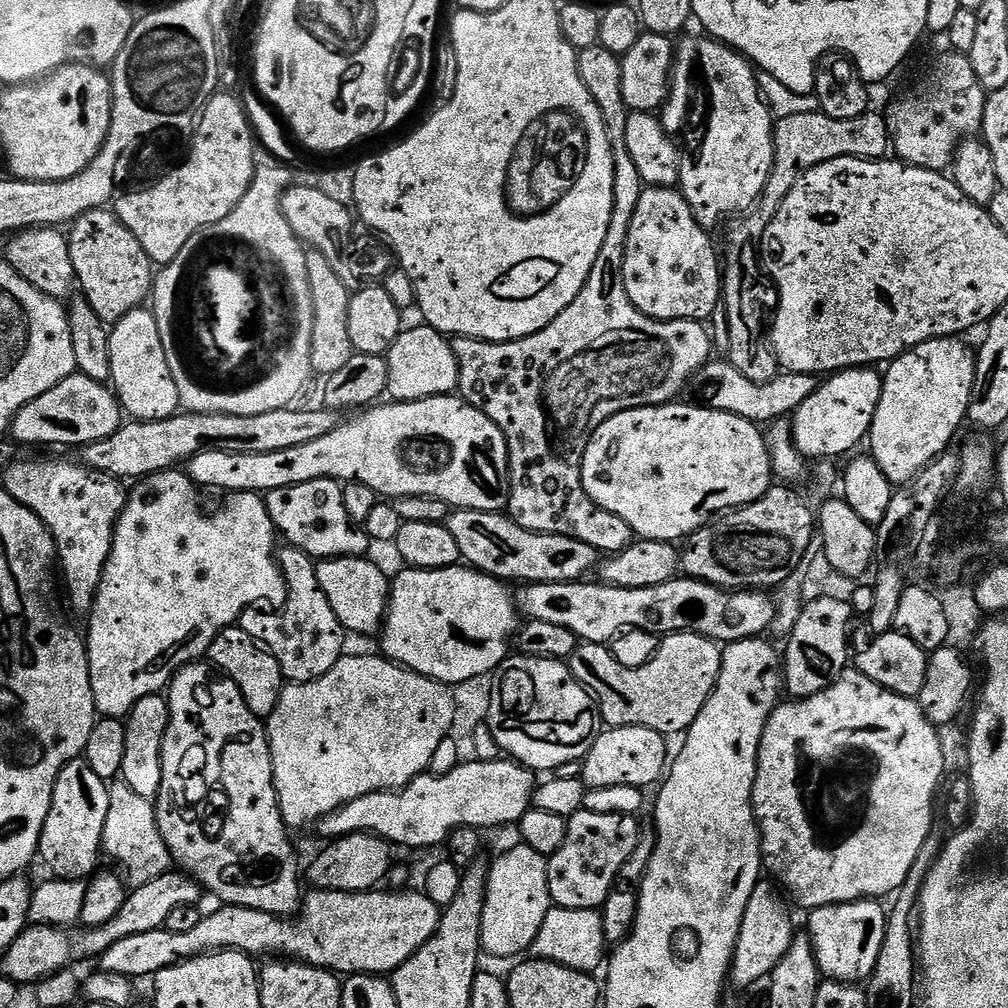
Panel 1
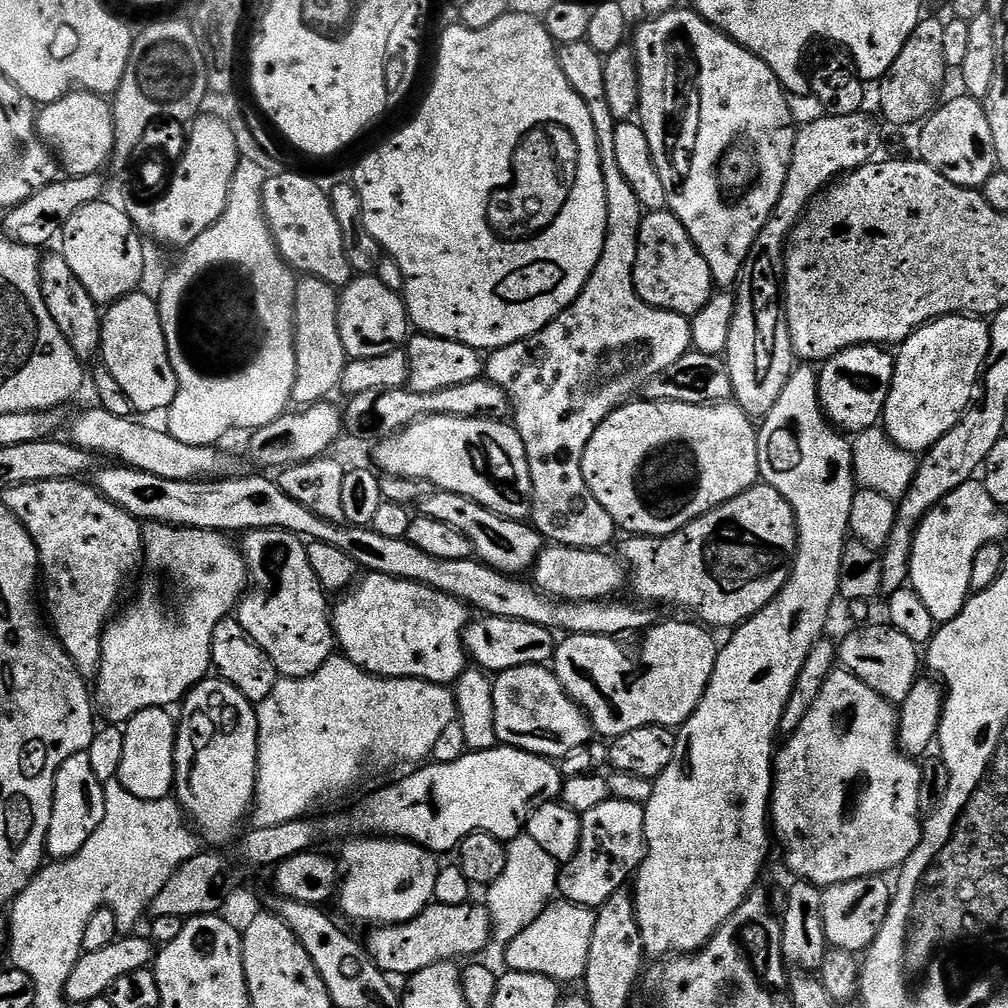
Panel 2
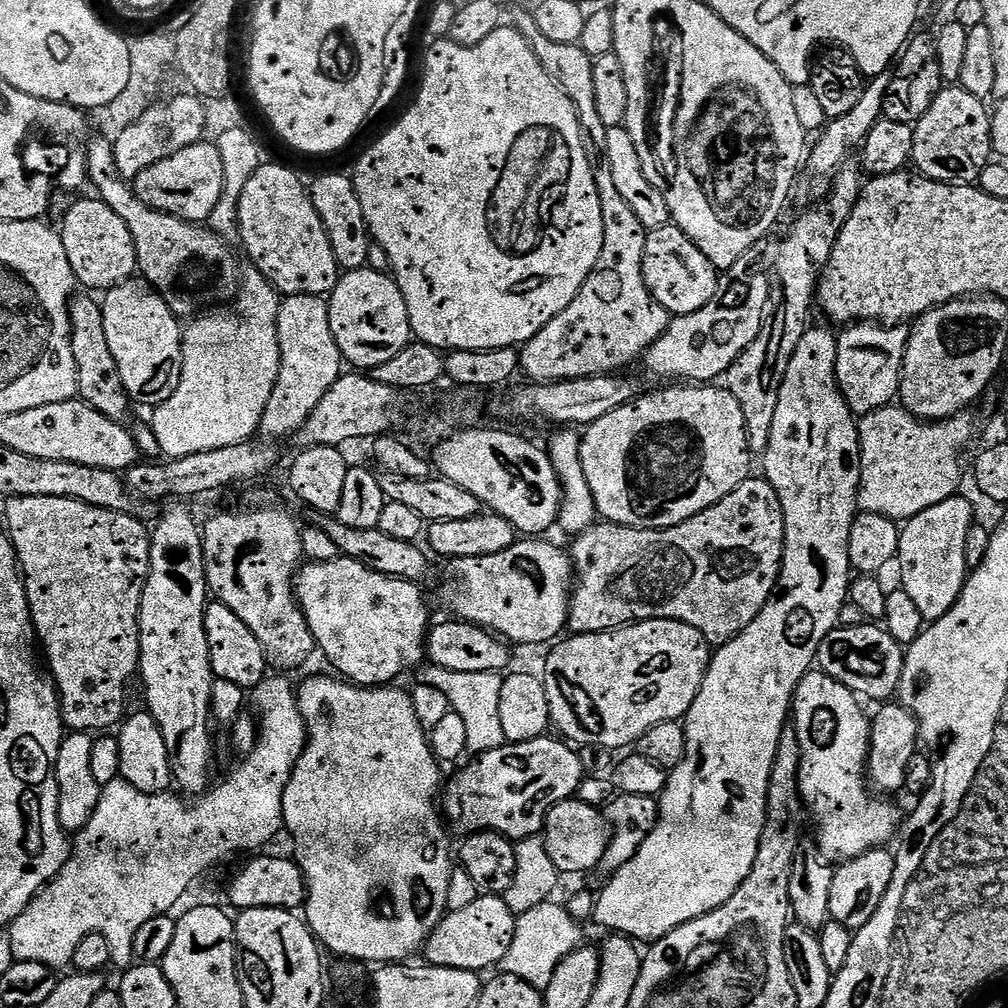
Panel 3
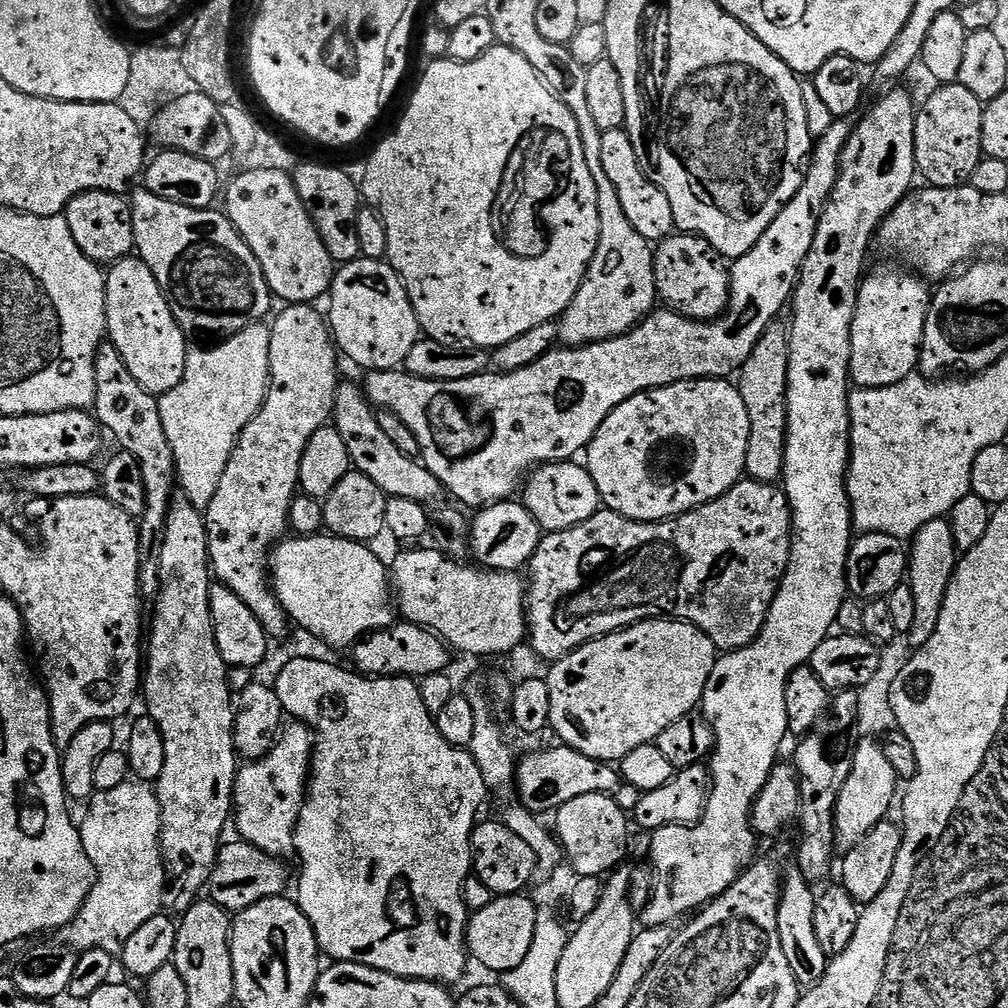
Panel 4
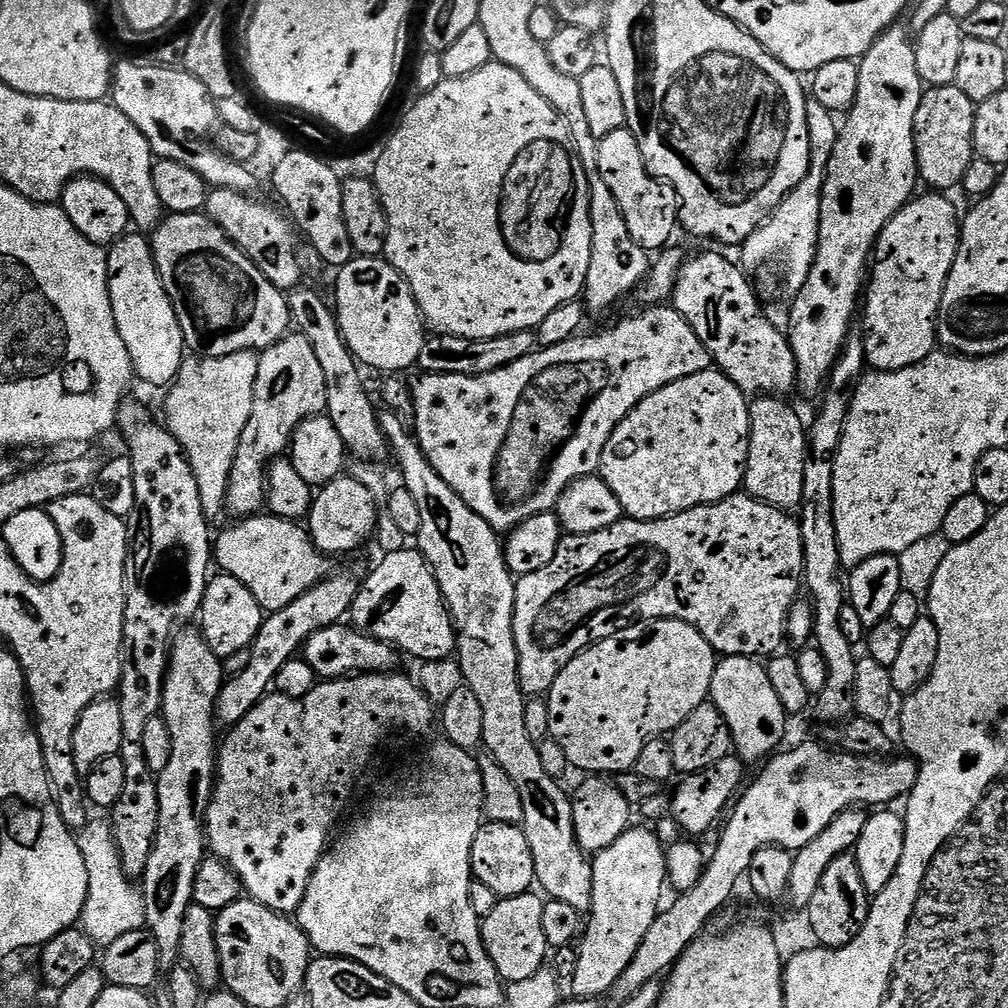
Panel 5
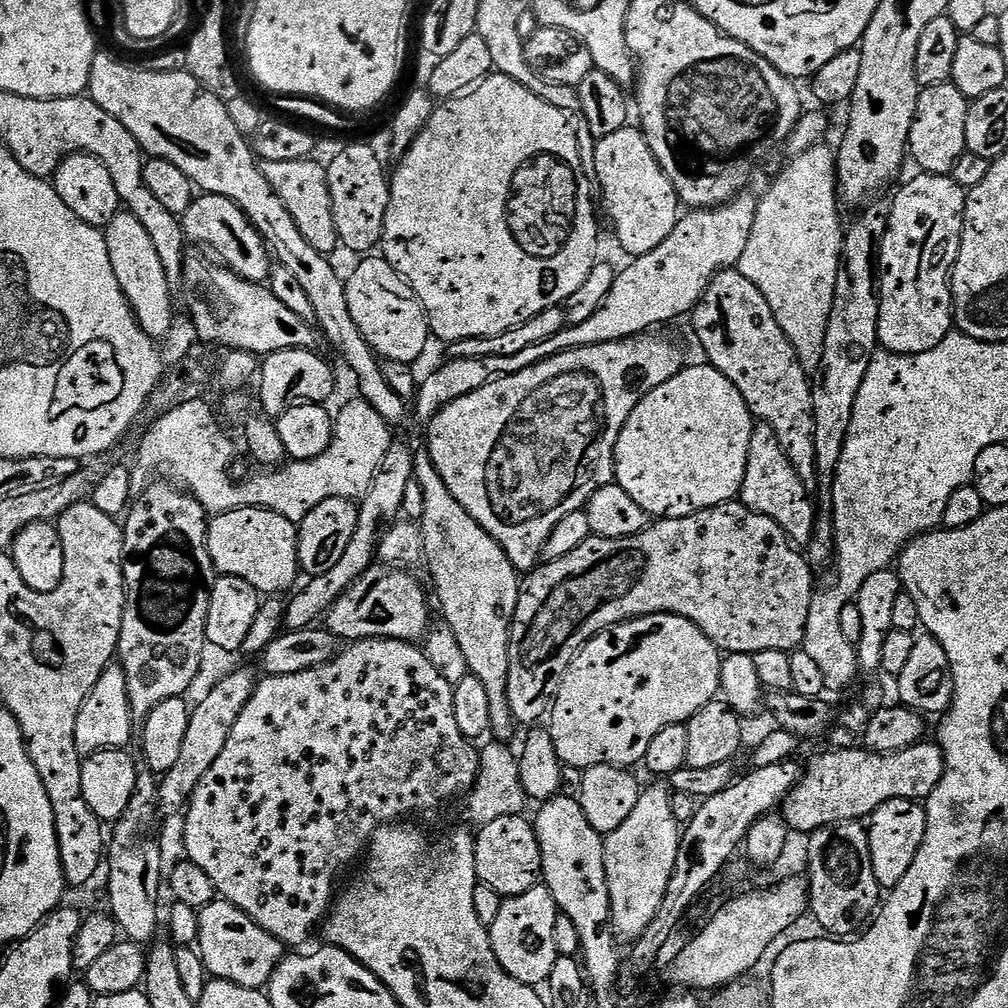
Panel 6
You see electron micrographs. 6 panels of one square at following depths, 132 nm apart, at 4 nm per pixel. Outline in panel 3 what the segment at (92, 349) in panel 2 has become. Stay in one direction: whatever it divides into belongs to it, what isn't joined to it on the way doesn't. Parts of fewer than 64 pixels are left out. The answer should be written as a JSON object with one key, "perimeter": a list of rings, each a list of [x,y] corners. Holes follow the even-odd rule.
{"perimeter":[[[73,295],[68,313],[72,319],[72,349],[74,350],[74,366],[78,366],[78,382],[80,383],[79,399],[85,400],[94,410],[106,414],[114,422],[124,424],[128,416],[130,397],[126,386],[122,386],[122,373],[118,371],[118,362],[114,362],[114,354],[110,354],[110,342],[106,342],[106,322],[104,310],[95,295]]]}

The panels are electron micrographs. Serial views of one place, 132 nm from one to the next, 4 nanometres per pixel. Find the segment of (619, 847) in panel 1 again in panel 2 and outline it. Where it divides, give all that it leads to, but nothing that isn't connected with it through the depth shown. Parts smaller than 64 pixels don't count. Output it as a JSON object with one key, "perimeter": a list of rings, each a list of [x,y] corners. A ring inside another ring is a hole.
{"perimeter":[[[609,798],[602,806],[586,810],[580,817],[580,841],[574,858],[560,870],[558,892],[565,901],[593,910],[599,910],[606,901],[625,887],[624,884],[635,877],[641,862],[644,861],[646,845],[644,843],[644,805],[634,802],[622,802]]]}

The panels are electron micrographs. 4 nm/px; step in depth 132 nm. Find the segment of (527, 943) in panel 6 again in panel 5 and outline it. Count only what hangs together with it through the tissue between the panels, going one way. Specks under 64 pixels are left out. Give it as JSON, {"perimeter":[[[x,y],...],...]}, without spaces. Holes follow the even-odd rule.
{"perimeter":[[[531,891],[497,899],[494,910],[490,910],[490,914],[483,917],[480,925],[486,954],[490,954],[490,962],[494,962],[500,979],[508,984],[532,978],[545,967],[544,959],[550,954],[545,931],[542,930],[545,901],[536,895],[535,891]]]}

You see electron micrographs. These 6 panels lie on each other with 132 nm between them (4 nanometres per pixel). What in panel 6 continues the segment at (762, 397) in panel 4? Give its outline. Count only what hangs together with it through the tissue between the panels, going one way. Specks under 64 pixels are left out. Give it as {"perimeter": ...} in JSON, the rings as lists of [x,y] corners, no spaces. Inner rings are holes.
{"perimeter":[[[757,423],[753,427],[752,437],[750,438],[750,454],[746,458],[746,478],[740,487],[739,503],[746,505],[747,508],[758,514],[769,516],[784,531],[793,545],[806,546],[812,540],[812,531],[816,528],[818,515],[817,509],[812,509],[808,496],[810,496],[809,489],[805,488],[802,480],[798,478],[790,458],[786,458],[786,454],[776,437],[775,430],[768,424]]]}

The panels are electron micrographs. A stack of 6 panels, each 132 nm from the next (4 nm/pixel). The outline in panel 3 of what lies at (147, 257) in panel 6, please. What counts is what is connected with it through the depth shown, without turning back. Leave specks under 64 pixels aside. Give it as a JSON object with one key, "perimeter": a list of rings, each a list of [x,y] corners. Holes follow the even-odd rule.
{"perimeter":[[[144,282],[136,283],[119,284],[117,288],[107,289],[105,296],[108,297],[102,300],[106,342],[110,342],[110,354],[114,354],[114,362],[118,362],[122,386],[126,386],[129,397],[133,401],[141,400],[144,404],[159,406],[170,399],[174,390],[178,390],[178,382],[182,378],[182,324],[155,288]]]}

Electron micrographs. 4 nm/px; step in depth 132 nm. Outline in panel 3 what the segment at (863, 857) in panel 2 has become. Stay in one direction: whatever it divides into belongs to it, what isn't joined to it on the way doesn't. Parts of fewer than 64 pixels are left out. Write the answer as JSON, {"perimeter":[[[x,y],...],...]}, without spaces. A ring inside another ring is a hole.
{"perimeter":[[[813,670],[796,687],[791,707],[802,750],[800,798],[803,807],[812,811],[812,820],[816,823],[815,843],[821,853],[828,858],[837,856],[840,862],[891,845],[892,835],[902,824],[899,810],[888,801],[891,799],[881,798],[870,787],[866,773],[872,725],[869,713],[864,713],[859,703],[863,704],[845,684]]]}

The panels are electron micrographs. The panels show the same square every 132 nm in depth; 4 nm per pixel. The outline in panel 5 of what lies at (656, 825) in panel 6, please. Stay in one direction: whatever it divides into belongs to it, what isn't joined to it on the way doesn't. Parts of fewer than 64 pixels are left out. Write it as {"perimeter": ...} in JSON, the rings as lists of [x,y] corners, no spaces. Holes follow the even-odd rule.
{"perimeter":[[[629,827],[628,831],[621,834],[618,842],[614,842],[610,846],[606,846],[606,850],[595,853],[591,857],[592,873],[594,874],[594,898],[592,899],[592,910],[587,913],[586,927],[583,929],[582,935],[579,937],[580,953],[576,956],[576,973],[572,976],[572,988],[577,997],[580,998],[600,998],[611,993],[614,982],[618,982],[618,978],[622,978],[622,970],[626,970],[626,966],[630,966],[630,962],[634,958],[634,954],[638,950],[638,946],[642,946],[642,938],[646,938],[646,930],[650,930],[650,926],[654,922],[657,912],[661,911],[660,895],[664,892],[664,884],[666,888],[666,877],[668,874],[668,857],[666,855],[665,845],[660,845],[660,840],[648,828]]]}

